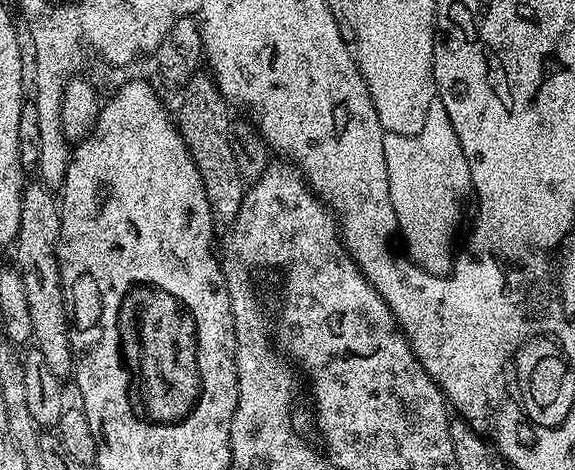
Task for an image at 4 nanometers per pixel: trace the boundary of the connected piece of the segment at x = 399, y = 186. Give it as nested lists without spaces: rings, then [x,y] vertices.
[[[436,97],[427,110],[427,121],[422,132],[407,137],[384,133],[382,139],[379,148],[384,152],[387,164],[389,199],[395,209],[398,233],[407,246],[406,255],[422,270],[427,270],[429,274],[437,277],[444,277],[452,271],[455,261],[453,246],[463,216],[463,198],[469,196],[472,189],[470,166],[458,134],[440,98]]]

